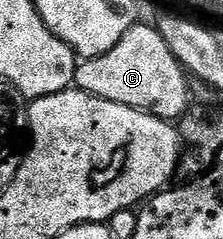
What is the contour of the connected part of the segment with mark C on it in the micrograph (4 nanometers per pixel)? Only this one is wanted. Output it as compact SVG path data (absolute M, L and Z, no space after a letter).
M144 25L127 29L127 33L123 33L123 37L119 41L119 45L115 45L115 49L111 49L94 59L78 62L75 80L76 86L80 90L91 93L95 97L115 101L119 105L137 107L140 111L147 111L150 115L158 115L160 119L170 121L180 120L191 106L188 82L190 83L190 80L187 78L185 68L177 60L175 53L171 53L171 49L167 45L167 41L161 36L160 30L156 26L144 27Z

